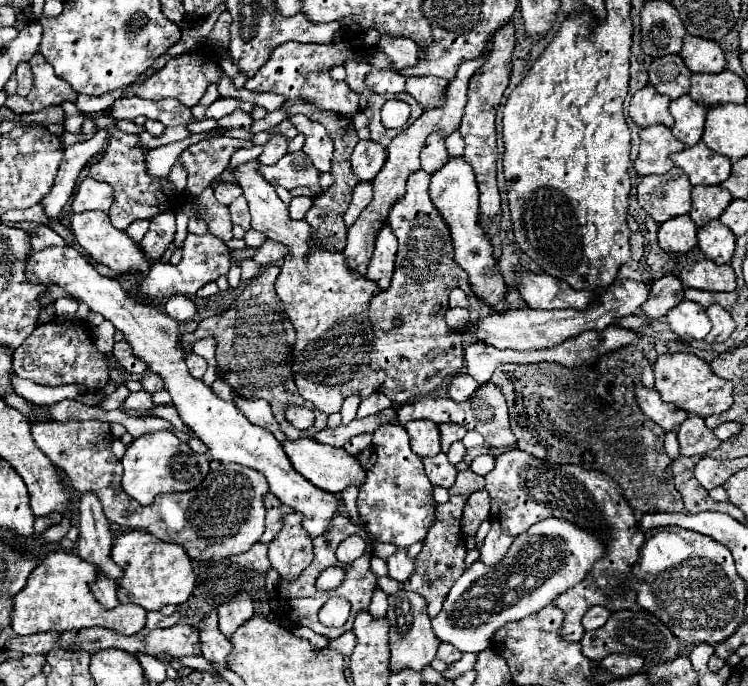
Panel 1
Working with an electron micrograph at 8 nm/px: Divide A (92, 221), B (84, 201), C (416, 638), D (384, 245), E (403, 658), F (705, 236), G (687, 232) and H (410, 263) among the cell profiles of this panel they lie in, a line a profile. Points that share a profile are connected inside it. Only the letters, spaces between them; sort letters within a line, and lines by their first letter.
A
B
C E
D
F
G
H

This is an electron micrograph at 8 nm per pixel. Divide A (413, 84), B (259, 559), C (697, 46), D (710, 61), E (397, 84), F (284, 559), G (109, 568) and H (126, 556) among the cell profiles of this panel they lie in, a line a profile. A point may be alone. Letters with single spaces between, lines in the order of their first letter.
A
B
C D
E
F
G
H

